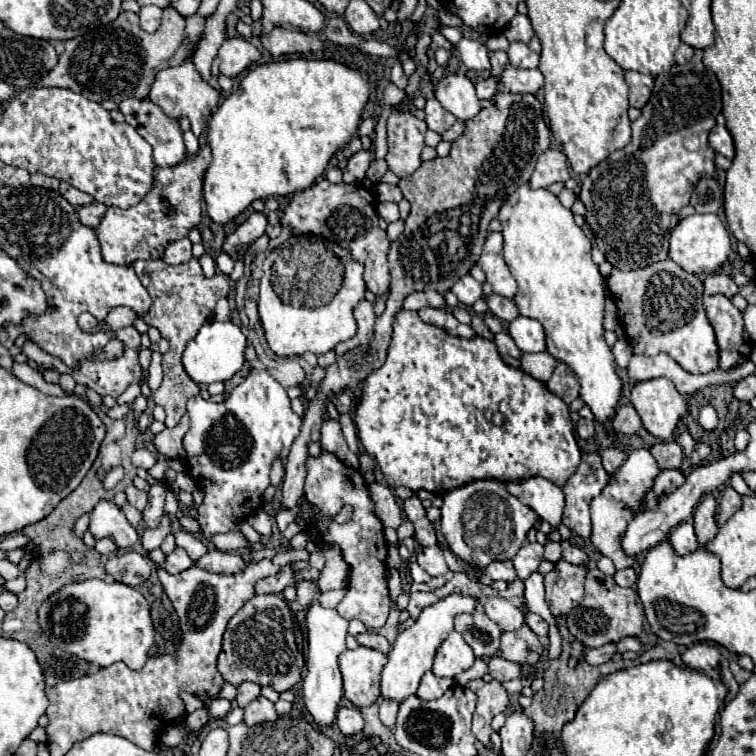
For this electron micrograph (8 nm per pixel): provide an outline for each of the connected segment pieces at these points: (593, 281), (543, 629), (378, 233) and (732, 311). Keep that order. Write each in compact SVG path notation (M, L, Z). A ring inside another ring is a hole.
M521 185L499 211L503 223L503 255L515 277L519 291L515 305L523 317L537 319L545 329L547 351L561 363L569 365L579 379L579 397L595 415L595 421L605 425L615 417L617 403L623 391L623 381L617 375L615 357L605 343L603 329L603 277L591 261L591 241L575 225L573 213L547 189L529 189Z
M527 613L525 623L527 623L527 625L531 627L531 631L537 633L537 635L547 635L547 631L549 631L549 625L547 625L539 615L535 615L535 613Z
M325 177L317 179L311 187L293 195L289 207L285 209L281 225L291 225L297 235L311 233L323 237L325 241L333 241L341 247L347 247L353 253L353 257L365 265L367 289L377 297L389 291L391 277L387 267L387 251L391 247L391 241L387 239L387 233L377 223L375 197L363 185L357 183L335 185L329 183Z
M705 295L703 307L715 329L719 347L719 369L731 369L745 363L751 355L753 341L745 335L743 313L725 295Z

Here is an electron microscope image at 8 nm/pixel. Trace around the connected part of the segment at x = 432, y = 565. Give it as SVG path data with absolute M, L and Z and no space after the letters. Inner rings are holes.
M433 545L433 547L421 547L417 551L417 563L431 575L431 577L439 577L439 575L447 575L449 567L445 563L443 551Z

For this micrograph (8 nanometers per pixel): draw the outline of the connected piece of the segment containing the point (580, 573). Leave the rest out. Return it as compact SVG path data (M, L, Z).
M563 559L545 575L545 601L555 617L567 617L583 601L585 575L585 567L571 565Z

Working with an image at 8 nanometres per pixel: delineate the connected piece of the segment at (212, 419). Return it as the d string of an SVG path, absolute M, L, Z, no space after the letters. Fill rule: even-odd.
M251 369L247 379L223 403L213 403L199 395L191 397L187 413L191 417L191 429L183 439L187 471L203 487L205 499L197 509L197 521L201 523L201 535L211 539L215 533L237 529L237 517L261 507L263 491L269 487L271 465L275 459L287 459L287 451L299 435L301 417L293 413L285 387L267 369Z

